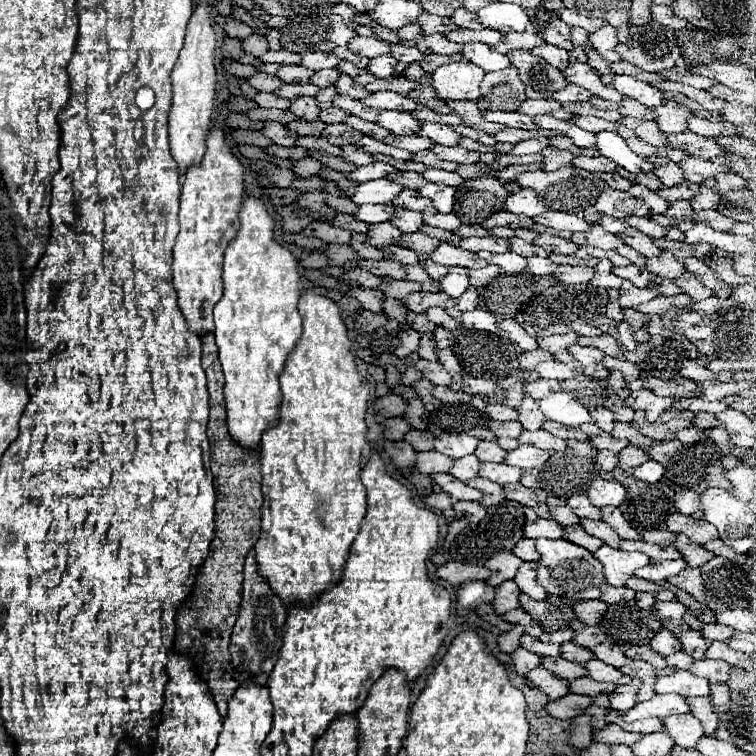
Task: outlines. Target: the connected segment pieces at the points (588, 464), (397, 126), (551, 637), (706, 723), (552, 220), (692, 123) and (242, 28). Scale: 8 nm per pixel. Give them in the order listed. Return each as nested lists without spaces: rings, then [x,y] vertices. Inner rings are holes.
[[[567,442],[565,452],[553,454],[545,468],[539,470],[539,486],[549,492],[549,496],[559,496],[559,498],[571,498],[573,494],[581,494],[587,490],[587,484],[599,476],[599,466],[595,462],[597,450],[589,442]]]
[[[379,112],[377,124],[397,136],[411,136],[421,128],[421,122],[411,116],[411,112]]]
[[[561,630],[561,632],[551,632],[551,634],[541,634],[537,636],[537,640],[541,642],[551,642],[551,644],[563,644],[563,642],[569,642],[573,638],[573,630]]]
[[[687,698],[685,702],[691,706],[691,714],[703,724],[703,732],[711,736],[717,728],[717,714],[713,712],[709,698]]]
[[[551,210],[539,216],[539,224],[555,230],[569,230],[569,232],[587,232],[593,226],[585,218],[579,218],[575,214],[563,214],[563,212],[551,212]]]
[[[691,116],[687,120],[687,130],[695,132],[695,134],[701,134],[701,136],[719,136],[721,130],[725,128],[725,122],[711,122],[711,120],[705,120],[705,118],[697,118],[697,116]]]
[[[217,16],[215,18],[215,24],[219,24],[227,36],[239,38],[239,40],[243,40],[245,36],[249,36],[253,32],[253,28],[249,28],[247,24],[239,22],[239,20],[233,20],[229,16]]]

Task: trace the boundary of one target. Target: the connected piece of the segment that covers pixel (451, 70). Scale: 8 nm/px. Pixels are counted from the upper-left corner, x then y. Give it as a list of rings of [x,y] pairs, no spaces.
[[[453,62],[435,68],[431,86],[439,100],[477,100],[485,72],[471,62]]]

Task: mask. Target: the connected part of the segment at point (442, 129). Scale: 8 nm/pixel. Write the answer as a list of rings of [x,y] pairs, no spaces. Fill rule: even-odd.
[[[423,124],[423,128],[417,132],[417,136],[429,138],[435,144],[443,144],[443,146],[455,146],[459,142],[459,134],[453,130],[453,126],[445,126],[445,124]]]

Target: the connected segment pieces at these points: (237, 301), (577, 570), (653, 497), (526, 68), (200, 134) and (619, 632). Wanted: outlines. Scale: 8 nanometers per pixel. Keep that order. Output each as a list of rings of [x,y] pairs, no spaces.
[[[251,196],[243,198],[239,212],[241,228],[237,238],[227,246],[223,282],[223,298],[215,306],[215,340],[219,348],[219,360],[225,372],[225,410],[227,410],[227,430],[235,444],[247,450],[259,450],[261,434],[277,424],[277,412],[281,404],[279,376],[285,366],[285,358],[295,348],[301,336],[301,316],[297,312],[297,302],[301,298],[301,278],[297,274],[297,260],[287,250],[273,240],[273,218],[265,210],[263,202]]]
[[[547,538],[535,540],[535,550],[541,554],[537,580],[549,594],[567,596],[575,600],[593,600],[601,596],[599,586],[605,582],[603,566],[599,560],[593,558],[591,552],[585,552],[585,548],[579,548],[577,544],[567,540],[547,540]]]
[[[621,468],[613,470],[615,480],[627,488],[627,500],[619,506],[623,516],[637,528],[663,528],[669,514],[675,512],[673,504],[673,488],[665,482],[641,482],[633,476],[621,472]]]
[[[511,50],[507,56],[525,84],[527,98],[549,98],[555,90],[567,86],[565,76],[557,68],[549,66],[543,58],[537,58],[525,50]]]
[[[199,4],[193,10],[193,16],[187,24],[187,36],[185,46],[181,50],[181,56],[173,68],[171,80],[173,80],[173,104],[169,110],[169,148],[171,156],[177,162],[179,174],[185,174],[187,168],[199,166],[203,160],[203,154],[207,150],[205,138],[211,130],[211,114],[213,114],[213,102],[215,102],[215,32],[211,26],[211,6]]]
[[[635,592],[635,598],[629,602],[609,604],[599,624],[607,634],[607,640],[621,648],[649,644],[653,634],[661,630],[661,622],[653,616],[653,604],[655,598],[649,596],[649,592]]]

